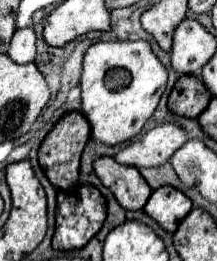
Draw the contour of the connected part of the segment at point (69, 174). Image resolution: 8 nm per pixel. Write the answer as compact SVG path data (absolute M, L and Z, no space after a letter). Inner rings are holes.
M72 110L72 112L66 112L58 122L56 126L48 132L48 136L44 138L42 146L40 146L40 166L44 168L46 176L50 178L50 182L60 188L60 190L74 190L76 184L78 184L78 174L80 174L80 156L82 156L82 150L86 146L86 142L90 140L90 124L88 120Z

